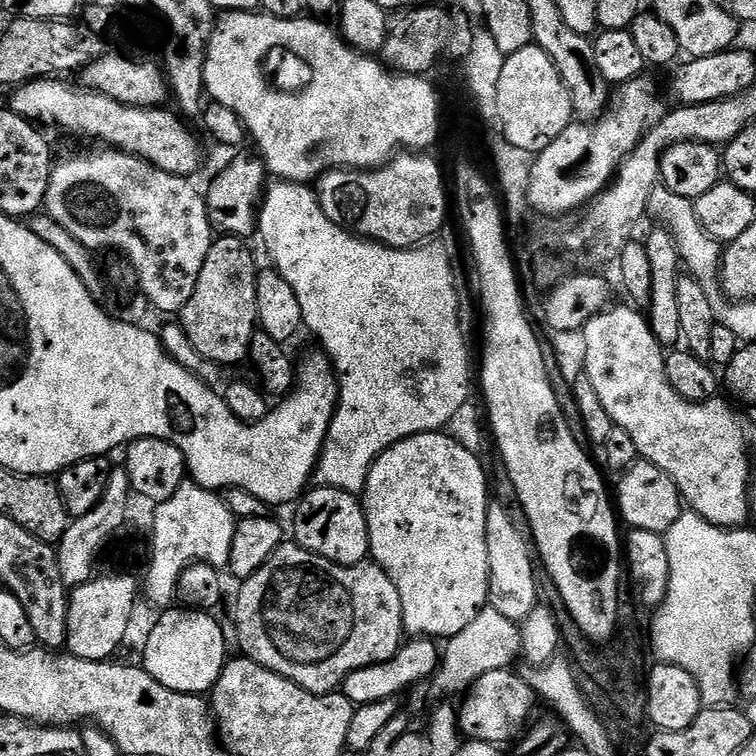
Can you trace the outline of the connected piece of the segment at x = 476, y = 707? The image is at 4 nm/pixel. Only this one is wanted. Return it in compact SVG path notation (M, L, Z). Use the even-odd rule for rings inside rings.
M507 668L490 670L468 688L463 697L464 705L458 708L460 731L468 740L504 746L507 740L512 742L524 735L533 719L538 697L523 675L516 673L515 676L513 672Z

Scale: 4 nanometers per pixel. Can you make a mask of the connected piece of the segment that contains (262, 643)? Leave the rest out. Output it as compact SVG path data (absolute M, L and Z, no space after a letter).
M285 542L280 545L278 550L267 562L254 573L249 580L243 581L239 585L240 593L236 596L236 620L234 627L236 640L247 659L260 664L266 670L294 682L300 688L305 688L307 692L313 692L316 696L326 696L330 692L337 691L343 685L348 676L360 671L364 667L374 667L377 664L384 664L387 660L395 658L395 654L401 648L402 641L405 639L404 623L402 622L402 602L398 598L398 590L394 582L375 562L365 562L362 564L335 564L326 558L316 556L312 552L307 552L295 542Z

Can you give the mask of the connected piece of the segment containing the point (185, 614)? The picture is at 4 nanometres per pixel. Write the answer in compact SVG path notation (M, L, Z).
M167 609L153 626L144 646L144 670L176 693L205 695L211 691L227 663L224 626L201 609Z

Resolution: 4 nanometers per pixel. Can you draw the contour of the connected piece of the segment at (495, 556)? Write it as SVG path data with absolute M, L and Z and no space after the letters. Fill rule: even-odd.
M492 502L488 505L486 514L486 554L488 555L488 604L499 614L512 621L519 622L530 614L530 610L536 608L538 597L534 586L534 569L530 566L530 550L522 542L514 522L510 522L510 514L504 505L499 502Z

